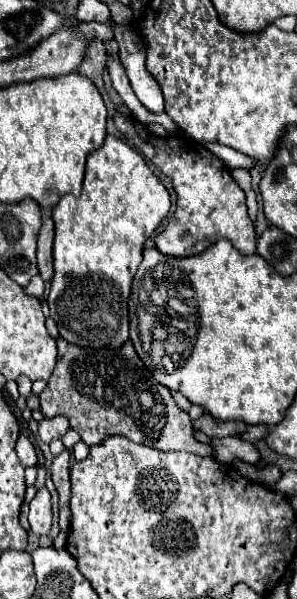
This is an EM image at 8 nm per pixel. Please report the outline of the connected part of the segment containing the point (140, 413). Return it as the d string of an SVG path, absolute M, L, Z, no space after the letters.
M59 337L57 351L53 375L39 395L41 413L45 417L67 417L71 429L81 435L83 443L95 445L105 437L125 435L139 445L149 445L159 451L187 451L215 459L213 447L209 443L199 443L193 437L191 419L175 405L171 391L163 389L163 385L143 369L131 343L123 345L123 349L91 351L69 345Z

